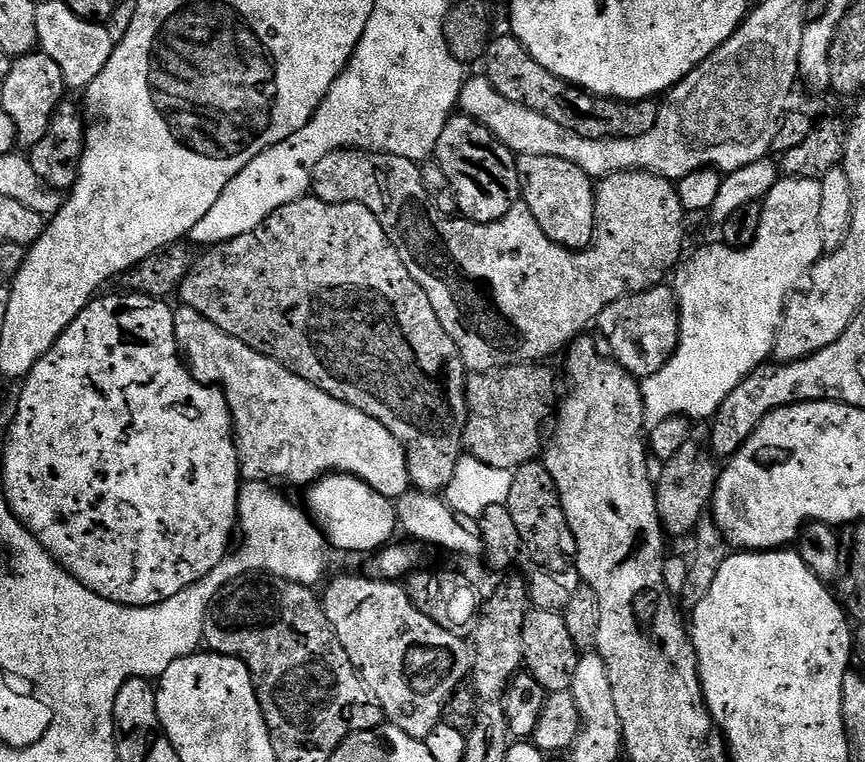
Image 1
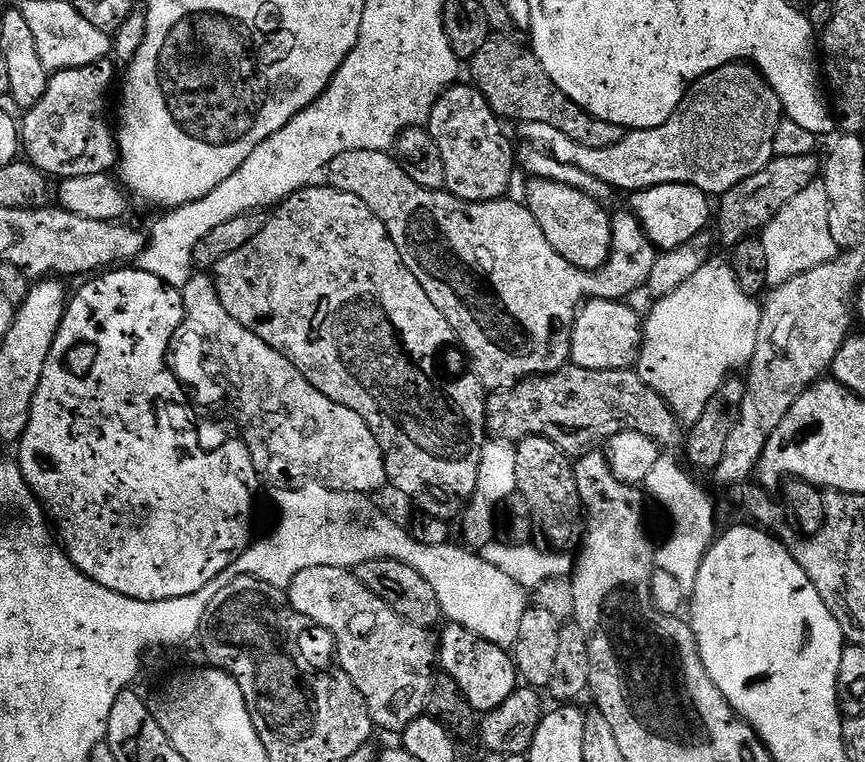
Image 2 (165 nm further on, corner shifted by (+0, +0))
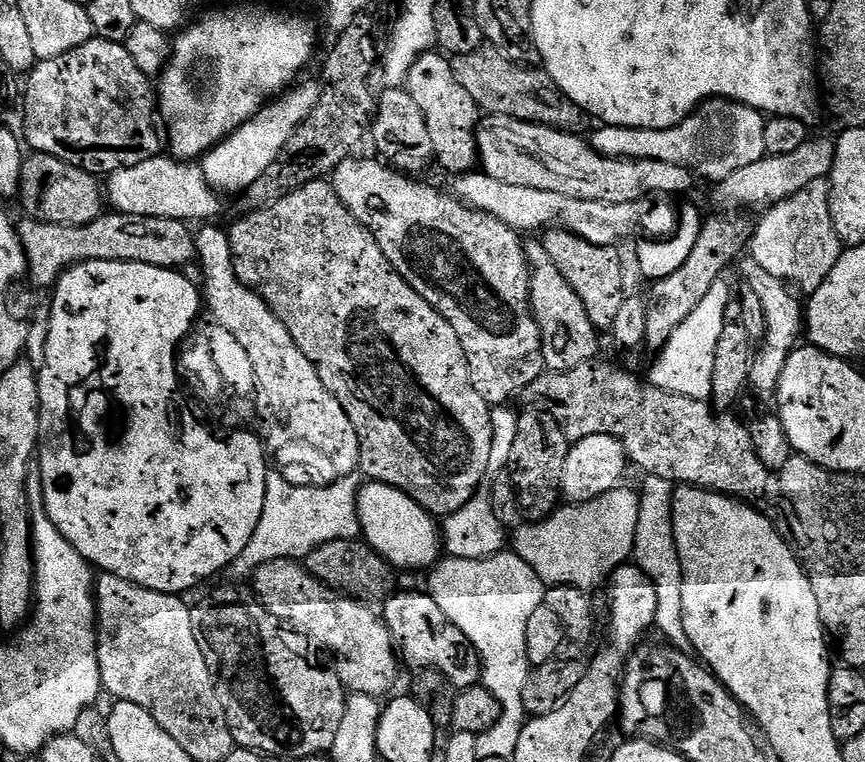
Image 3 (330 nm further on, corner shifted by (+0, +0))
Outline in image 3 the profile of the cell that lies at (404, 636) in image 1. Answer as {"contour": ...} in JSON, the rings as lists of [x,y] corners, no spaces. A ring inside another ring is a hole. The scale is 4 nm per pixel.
{"contour":[[[272,560],[268,564],[263,564],[252,573],[250,588],[261,606],[270,614],[274,614],[274,618],[278,618],[281,624],[303,634],[313,645],[321,644],[326,651],[336,655],[334,671],[349,693],[366,694],[377,698],[389,695],[387,692],[395,686],[396,679],[400,676],[402,661],[384,617],[377,609],[376,612],[372,609],[375,607],[332,591],[328,585],[312,577],[303,563],[294,560]]]}

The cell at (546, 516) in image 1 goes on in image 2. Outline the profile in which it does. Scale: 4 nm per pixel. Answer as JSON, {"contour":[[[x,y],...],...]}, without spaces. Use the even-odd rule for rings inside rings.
{"contour":[[[528,436],[516,444],[518,478],[516,492],[526,510],[530,510],[533,529],[549,540],[556,550],[575,549],[582,540],[582,509],[576,489],[576,470],[573,461],[550,438]]]}

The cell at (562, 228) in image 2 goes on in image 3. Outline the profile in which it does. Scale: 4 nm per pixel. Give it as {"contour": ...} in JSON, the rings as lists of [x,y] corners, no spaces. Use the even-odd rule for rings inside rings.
{"contour":[[[548,230],[543,233],[542,243],[546,254],[558,266],[558,274],[570,282],[574,294],[582,298],[582,306],[586,306],[586,314],[597,330],[611,329],[615,322],[625,295],[622,288],[621,263],[618,262],[618,250],[615,246],[594,246],[582,238],[563,230]]]}

